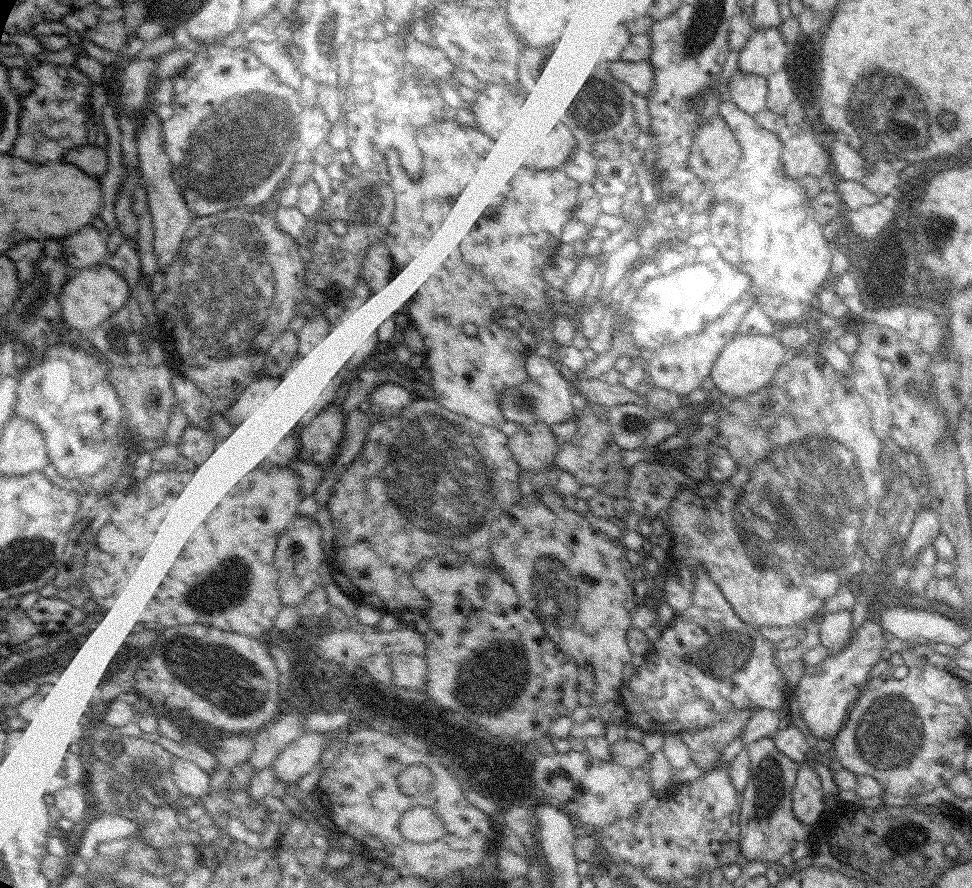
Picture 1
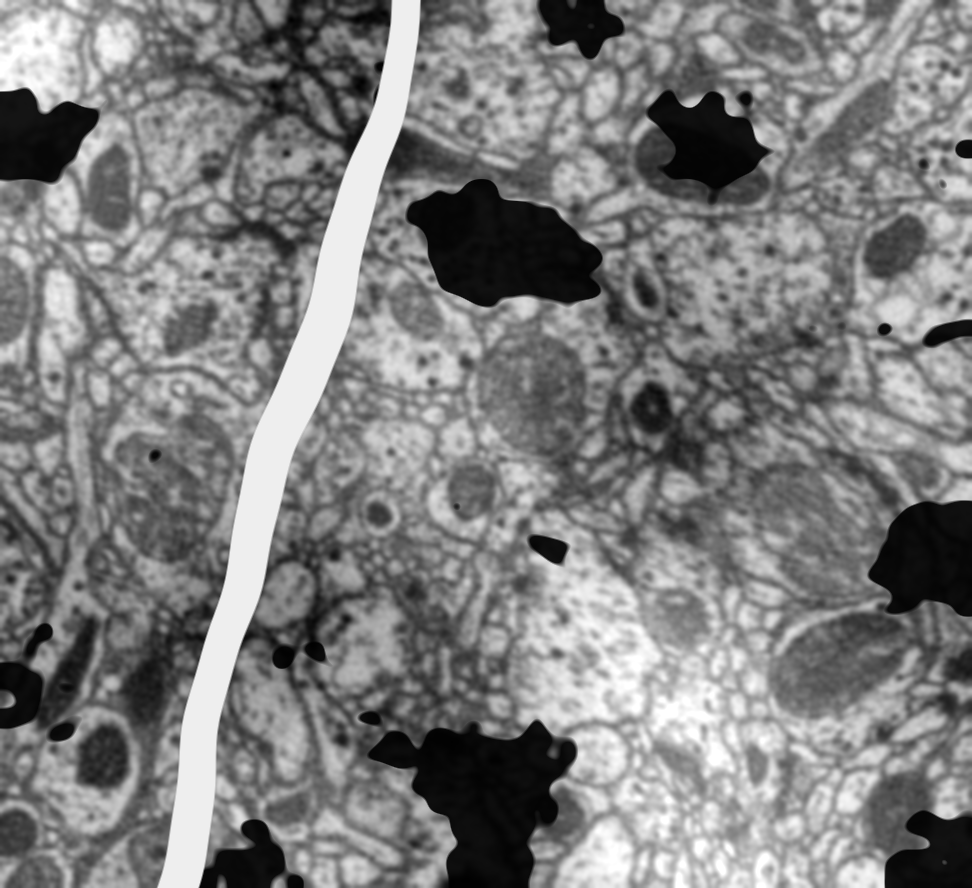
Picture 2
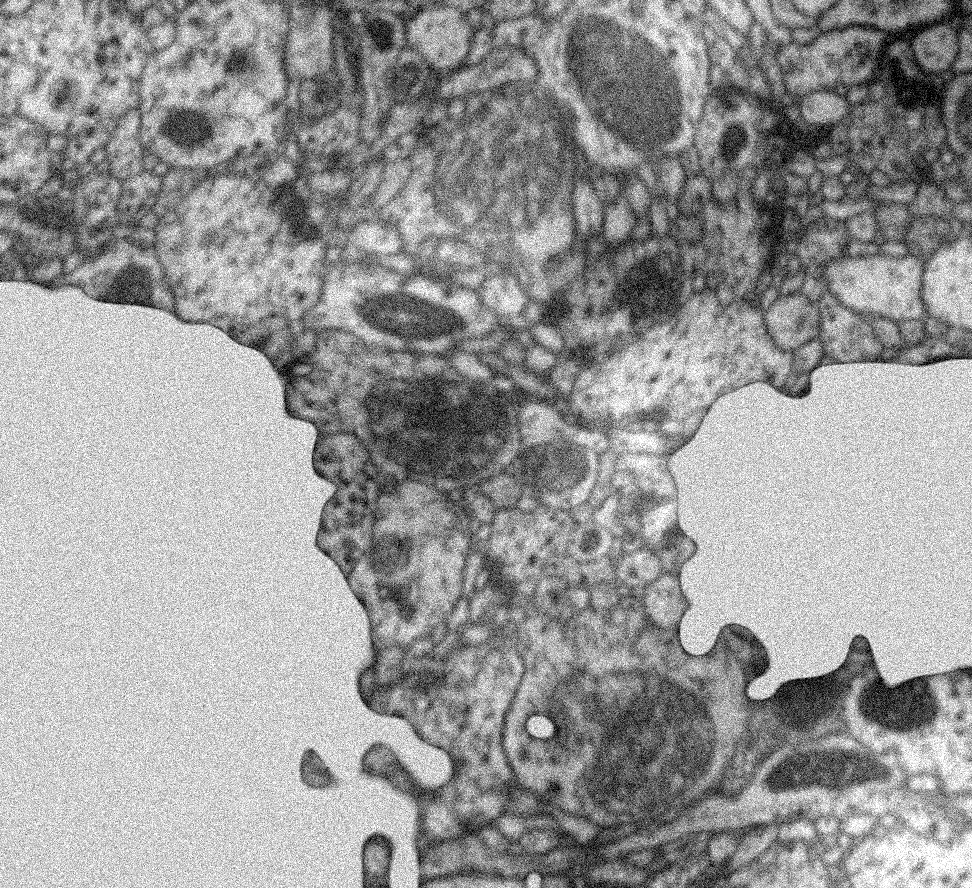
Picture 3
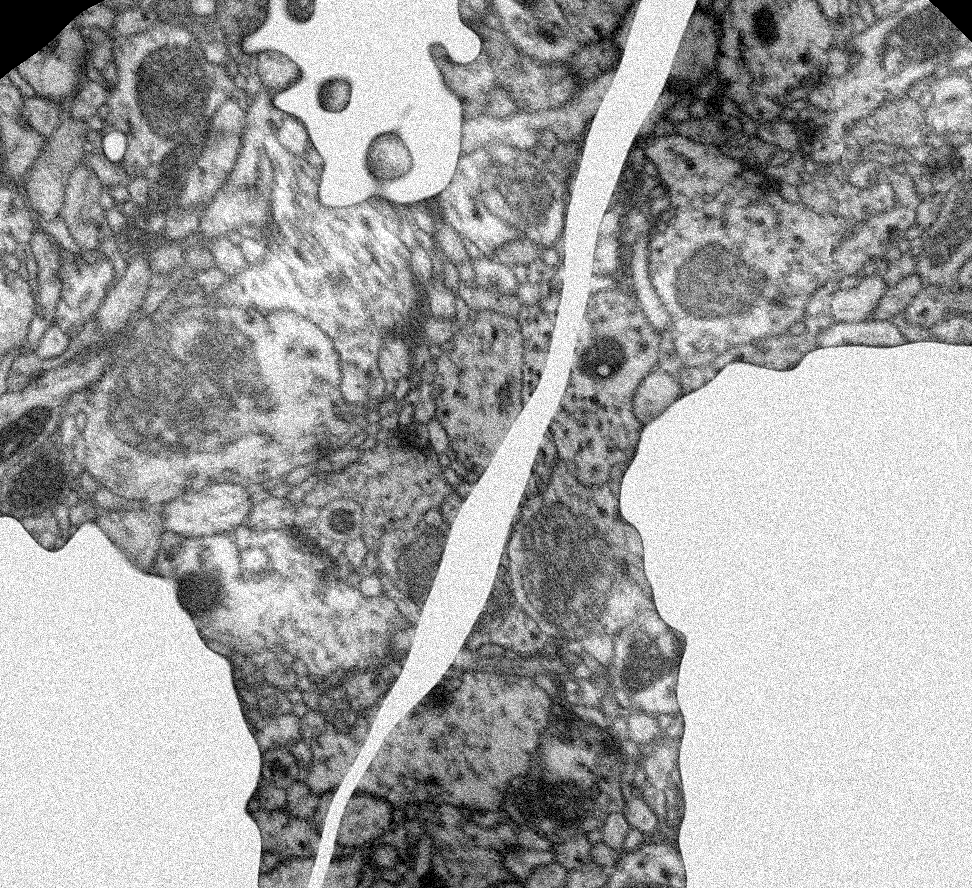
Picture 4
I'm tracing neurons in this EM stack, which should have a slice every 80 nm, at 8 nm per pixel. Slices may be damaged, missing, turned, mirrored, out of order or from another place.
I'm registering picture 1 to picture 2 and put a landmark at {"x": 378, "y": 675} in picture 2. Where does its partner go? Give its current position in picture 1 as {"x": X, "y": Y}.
{"x": 669, "y": 278}

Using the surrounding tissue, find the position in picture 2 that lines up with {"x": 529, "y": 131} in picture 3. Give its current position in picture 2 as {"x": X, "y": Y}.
{"x": 845, "y": 564}

